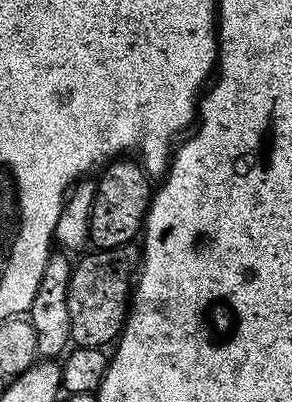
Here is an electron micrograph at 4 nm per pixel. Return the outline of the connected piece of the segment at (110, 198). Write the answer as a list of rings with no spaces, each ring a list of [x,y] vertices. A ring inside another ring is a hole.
[[[114,158],[101,169],[102,177],[97,177],[96,198],[92,202],[92,214],[90,215],[89,243],[95,249],[120,248],[131,243],[134,235],[137,237],[143,231],[146,222],[146,212],[150,209],[150,197],[152,195],[152,180],[147,169],[143,168],[137,159]]]

